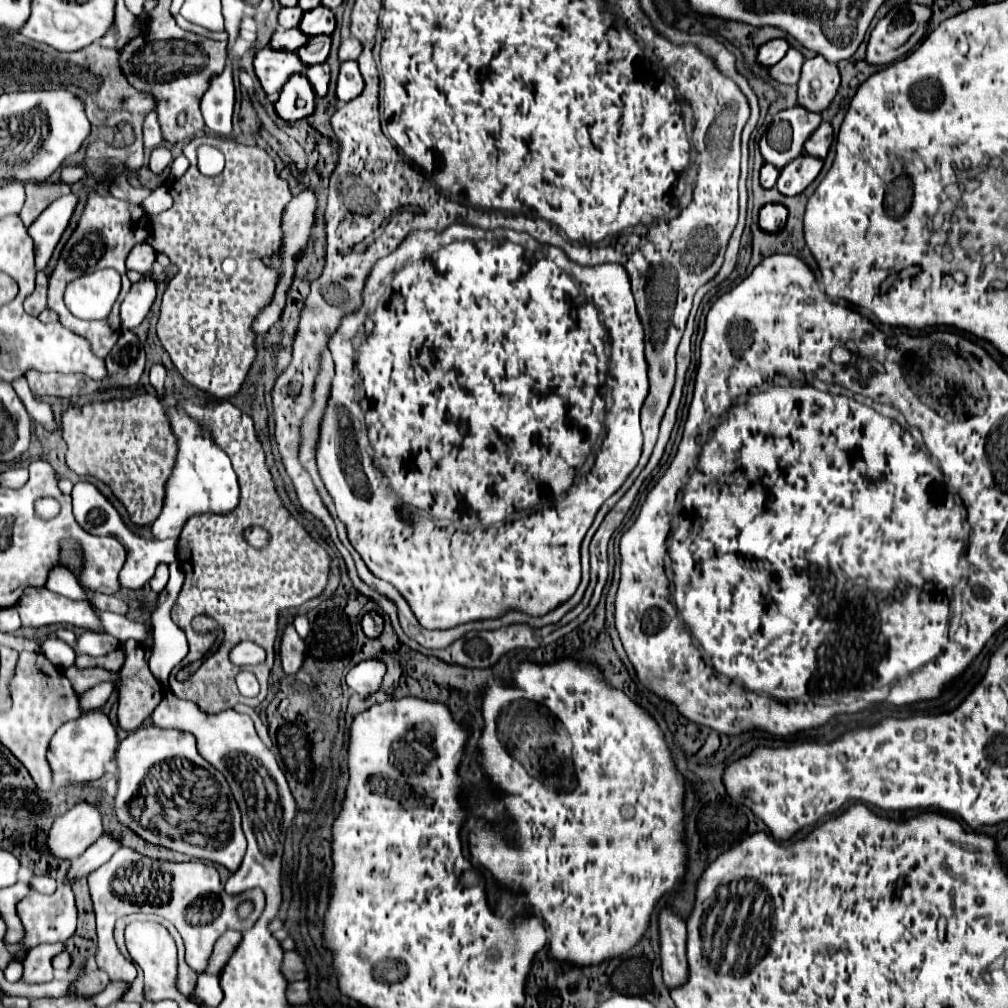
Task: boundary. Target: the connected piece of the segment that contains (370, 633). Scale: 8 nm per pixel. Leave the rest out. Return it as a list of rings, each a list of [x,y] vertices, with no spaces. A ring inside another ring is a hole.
[[[369,611],[363,621],[361,621],[361,627],[363,627],[363,633],[367,637],[379,637],[383,633],[383,627],[385,627],[385,621],[383,617],[377,613],[377,611]]]

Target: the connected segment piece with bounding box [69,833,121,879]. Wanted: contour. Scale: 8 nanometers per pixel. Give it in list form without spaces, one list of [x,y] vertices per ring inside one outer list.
[[[103,833],[79,859],[75,859],[75,865],[69,873],[69,879],[73,877],[83,877],[89,871],[95,871],[103,863],[107,863],[115,851],[121,849],[121,837],[113,833]]]

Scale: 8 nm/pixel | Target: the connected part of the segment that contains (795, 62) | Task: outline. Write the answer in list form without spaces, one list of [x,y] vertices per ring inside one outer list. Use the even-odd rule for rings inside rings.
[[[789,49],[787,55],[785,55],[777,65],[771,67],[771,77],[773,77],[777,83],[797,85],[803,61],[805,61],[805,57],[803,57],[797,49]]]

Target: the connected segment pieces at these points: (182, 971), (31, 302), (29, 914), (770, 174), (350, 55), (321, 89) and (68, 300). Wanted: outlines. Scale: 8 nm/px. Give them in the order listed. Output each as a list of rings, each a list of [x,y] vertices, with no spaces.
[[[179,933],[173,935],[177,949],[179,949],[179,989],[183,995],[191,997],[191,993],[195,991],[195,981],[197,981],[197,973],[185,963],[185,947],[183,947],[183,939],[179,937]]]
[[[37,271],[37,287],[35,291],[25,299],[25,311],[29,315],[39,315],[45,307],[43,307],[43,299],[47,295],[47,283],[49,283],[49,275],[45,271]]]
[[[71,881],[65,883],[63,887],[59,887],[53,895],[41,895],[41,893],[27,895],[23,901],[17,903],[17,915],[25,927],[23,945],[27,949],[31,949],[39,943],[67,941],[77,931],[77,907],[75,907],[73,891],[71,891]]]
[[[765,163],[765,165],[761,167],[761,187],[765,187],[765,189],[775,187],[777,177],[779,177],[779,169],[775,169],[773,165],[767,165],[767,163]]]
[[[349,37],[341,43],[341,47],[339,47],[339,59],[341,61],[351,61],[351,59],[355,61],[359,55],[361,55],[361,45],[355,37]]]
[[[325,61],[323,65],[311,65],[311,67],[307,67],[305,75],[307,75],[307,79],[311,81],[317,97],[325,97],[325,95],[327,95],[329,73],[331,73],[331,69],[329,69],[329,63],[327,63],[327,61]]]
[[[115,269],[85,272],[65,289],[65,305],[79,319],[105,319],[121,291]]]

